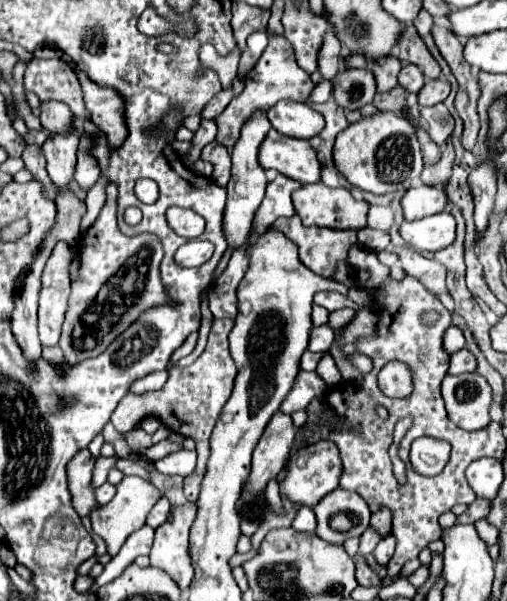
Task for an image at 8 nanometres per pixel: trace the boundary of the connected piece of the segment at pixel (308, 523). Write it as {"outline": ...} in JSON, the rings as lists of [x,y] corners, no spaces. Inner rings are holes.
{"outline":[[[304,507],[300,511],[300,515],[294,517],[292,527],[298,529],[298,531],[314,531],[316,529],[316,515],[314,515],[314,511],[310,507]]]}

